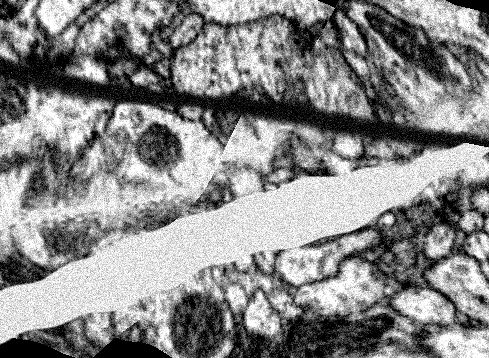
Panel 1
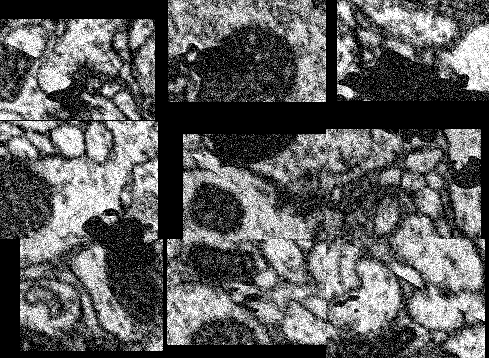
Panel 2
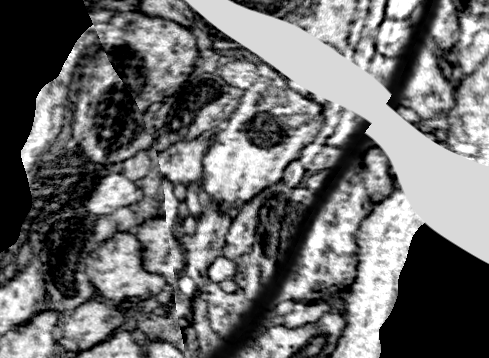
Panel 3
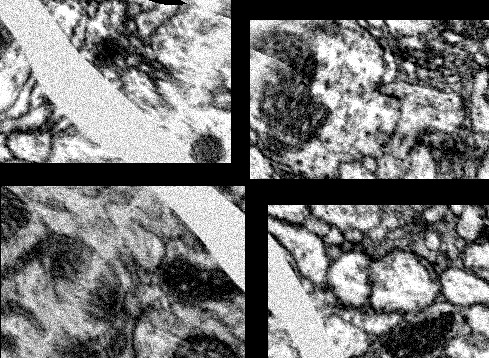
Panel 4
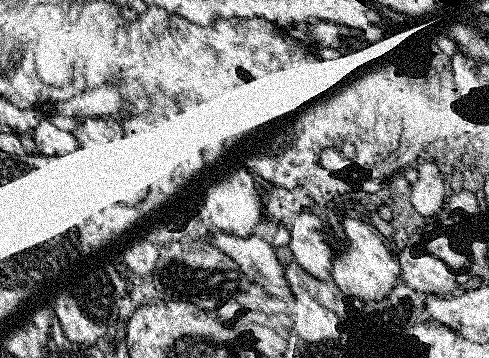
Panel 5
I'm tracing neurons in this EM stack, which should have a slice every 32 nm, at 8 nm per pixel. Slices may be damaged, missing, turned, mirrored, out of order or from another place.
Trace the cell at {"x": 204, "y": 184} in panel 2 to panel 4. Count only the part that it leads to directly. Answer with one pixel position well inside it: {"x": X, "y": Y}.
{"x": 192, "y": 140}

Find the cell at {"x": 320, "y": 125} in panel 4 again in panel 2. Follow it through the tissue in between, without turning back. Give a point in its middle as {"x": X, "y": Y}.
{"x": 271, "y": 67}

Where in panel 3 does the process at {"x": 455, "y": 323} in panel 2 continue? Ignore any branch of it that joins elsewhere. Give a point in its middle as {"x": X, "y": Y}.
{"x": 89, "y": 324}

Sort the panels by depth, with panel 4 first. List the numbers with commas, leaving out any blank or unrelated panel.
4, 5, 3, 1, 2

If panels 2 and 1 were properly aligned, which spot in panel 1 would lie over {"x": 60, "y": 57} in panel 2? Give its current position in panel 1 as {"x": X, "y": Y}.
{"x": 102, "y": 24}

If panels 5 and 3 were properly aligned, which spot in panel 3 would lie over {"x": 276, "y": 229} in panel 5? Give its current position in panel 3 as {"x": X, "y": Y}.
{"x": 200, "y": 199}

